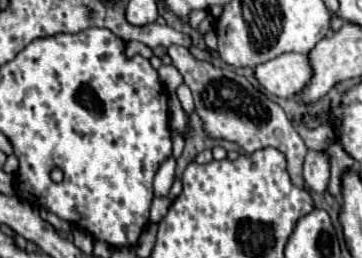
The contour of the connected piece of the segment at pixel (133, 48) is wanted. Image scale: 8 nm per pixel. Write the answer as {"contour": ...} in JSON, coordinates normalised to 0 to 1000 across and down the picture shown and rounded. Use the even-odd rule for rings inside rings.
{"contour":[[[381,159],[348,167],[348,205],[354,205],[354,221],[370,221],[370,213],[392,213],[392,221],[403,221],[403,229],[420,221],[420,190],[409,190],[403,174],[387,174]]]}

